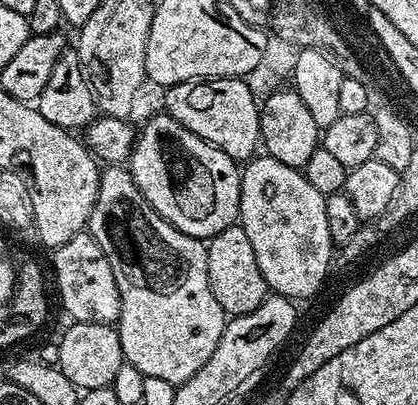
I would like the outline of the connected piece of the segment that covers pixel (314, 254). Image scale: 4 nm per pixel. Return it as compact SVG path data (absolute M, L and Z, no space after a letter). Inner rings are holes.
M259 154L242 165L239 178L238 223L245 230L245 234L249 234L253 254L257 254L257 266L261 266L261 274L274 295L300 302L299 300L307 300L310 296L317 295L319 287L326 282L327 271L331 268L331 256L333 260L326 202L327 197L303 177L300 169L285 166L285 162L277 162L277 158Z

